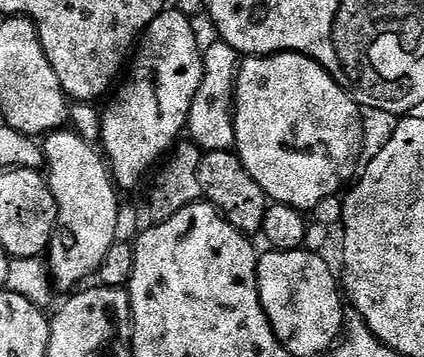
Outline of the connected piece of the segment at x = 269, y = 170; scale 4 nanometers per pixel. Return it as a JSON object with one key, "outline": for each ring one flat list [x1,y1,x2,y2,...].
{"outline":[[285,52,248,56,239,63,236,71,234,150,239,154,246,172,258,180,273,203,281,202,301,212,310,212,318,200,331,194,339,195,357,173,356,157,364,142,364,122,360,113,360,103,307,54]]}

